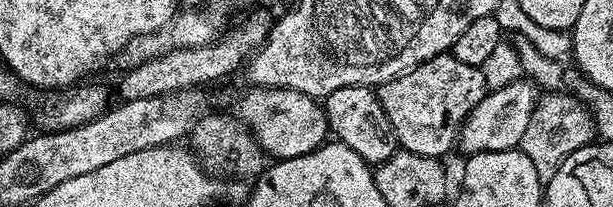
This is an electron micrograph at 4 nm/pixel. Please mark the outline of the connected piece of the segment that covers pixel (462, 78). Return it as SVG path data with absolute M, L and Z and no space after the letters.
M446 53L396 75L376 88L376 93L391 129L395 129L398 148L419 153L419 157L441 159L458 146L463 121L483 101L487 88L480 67L463 65L463 61Z

